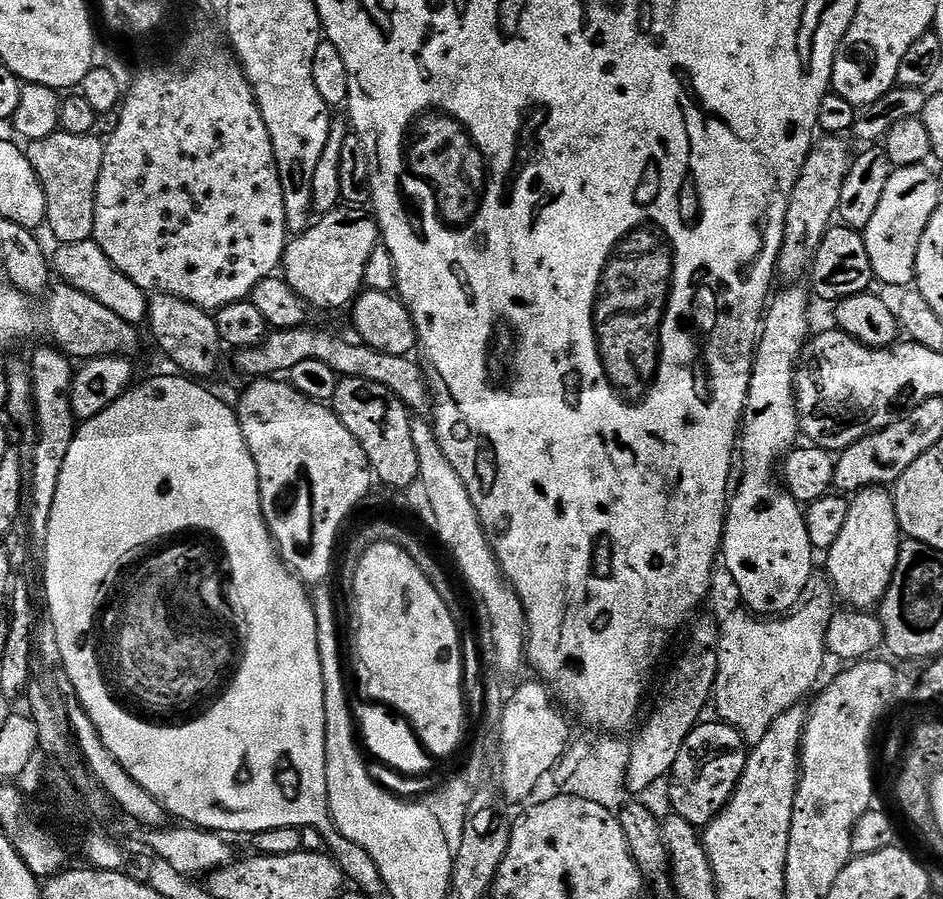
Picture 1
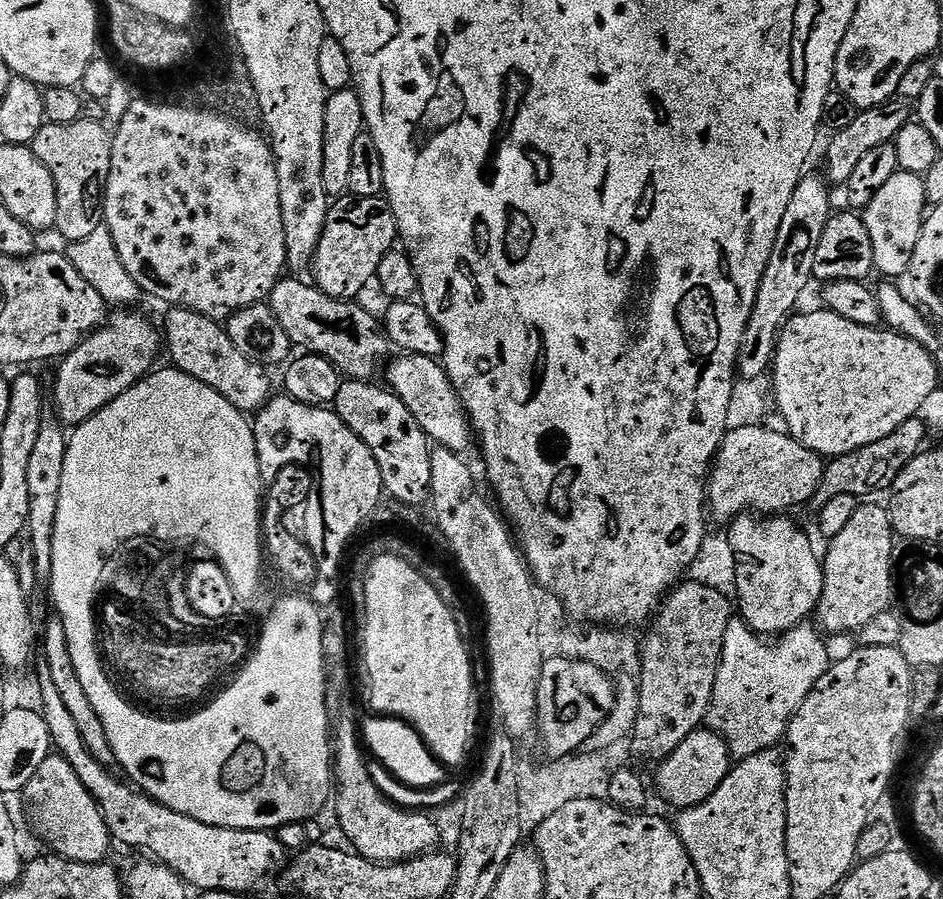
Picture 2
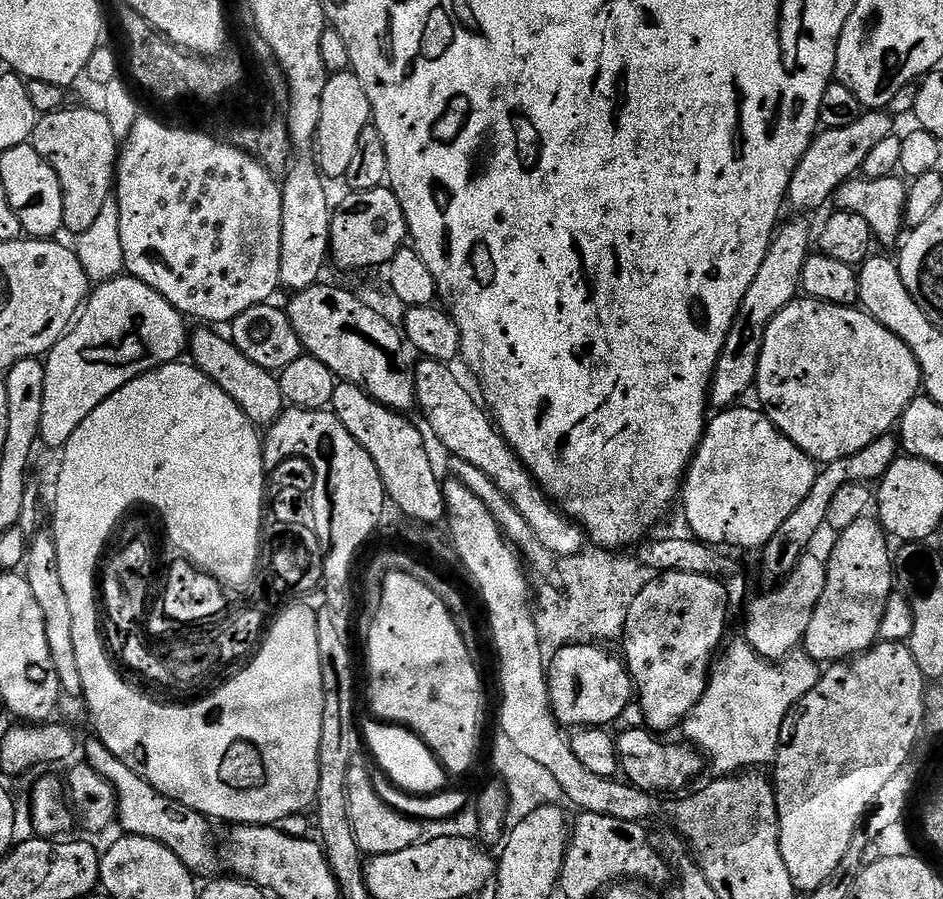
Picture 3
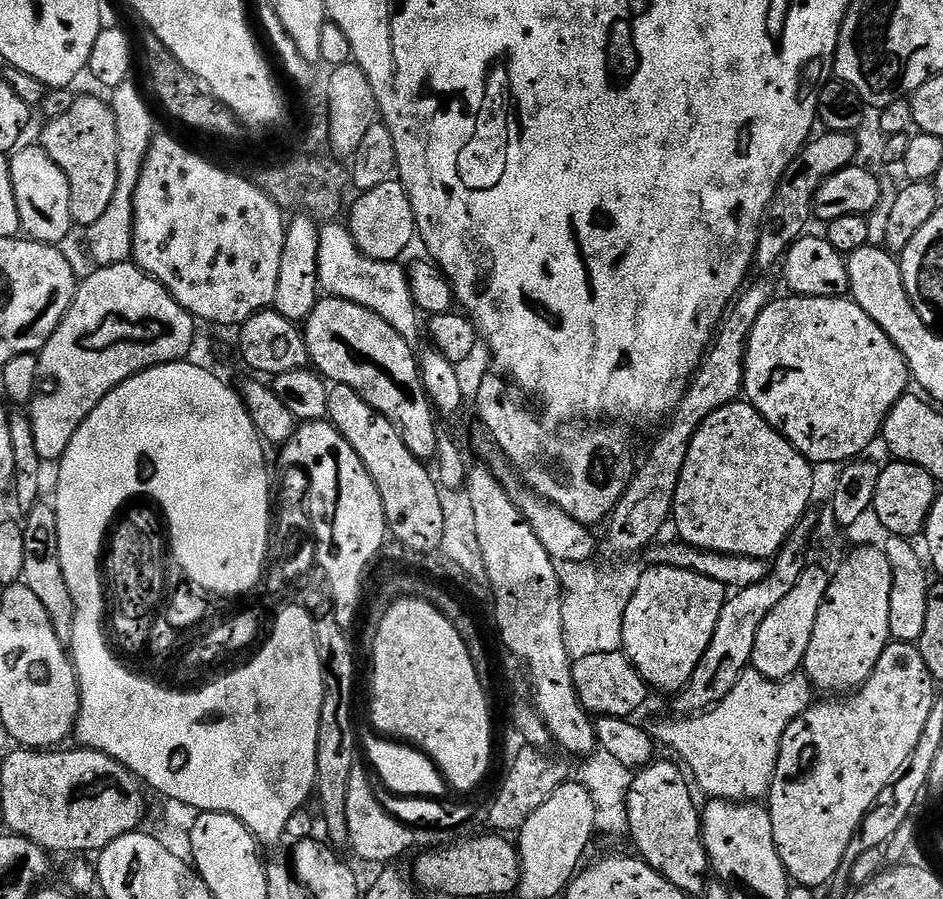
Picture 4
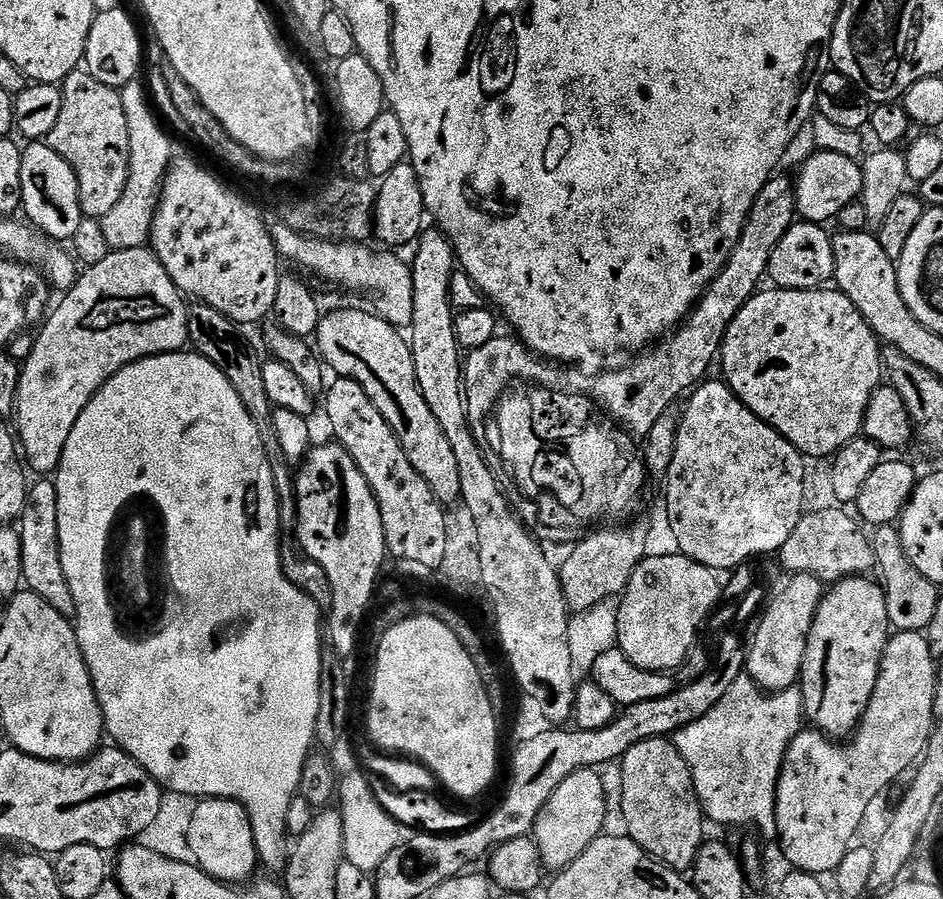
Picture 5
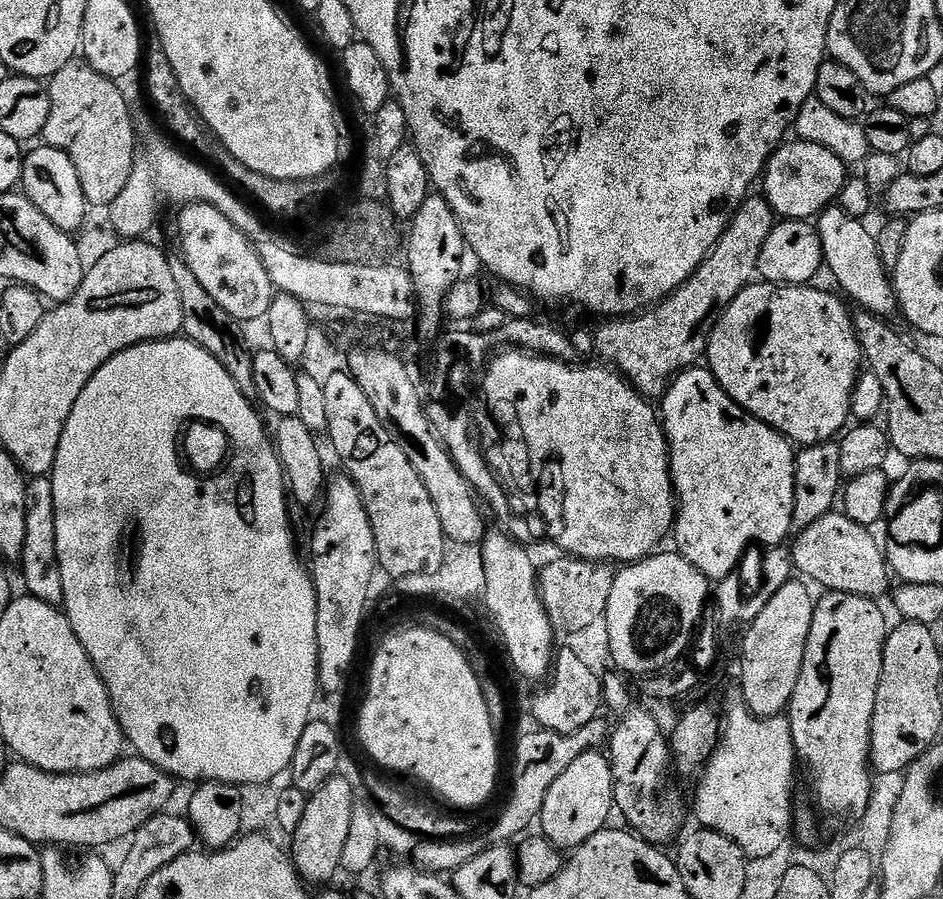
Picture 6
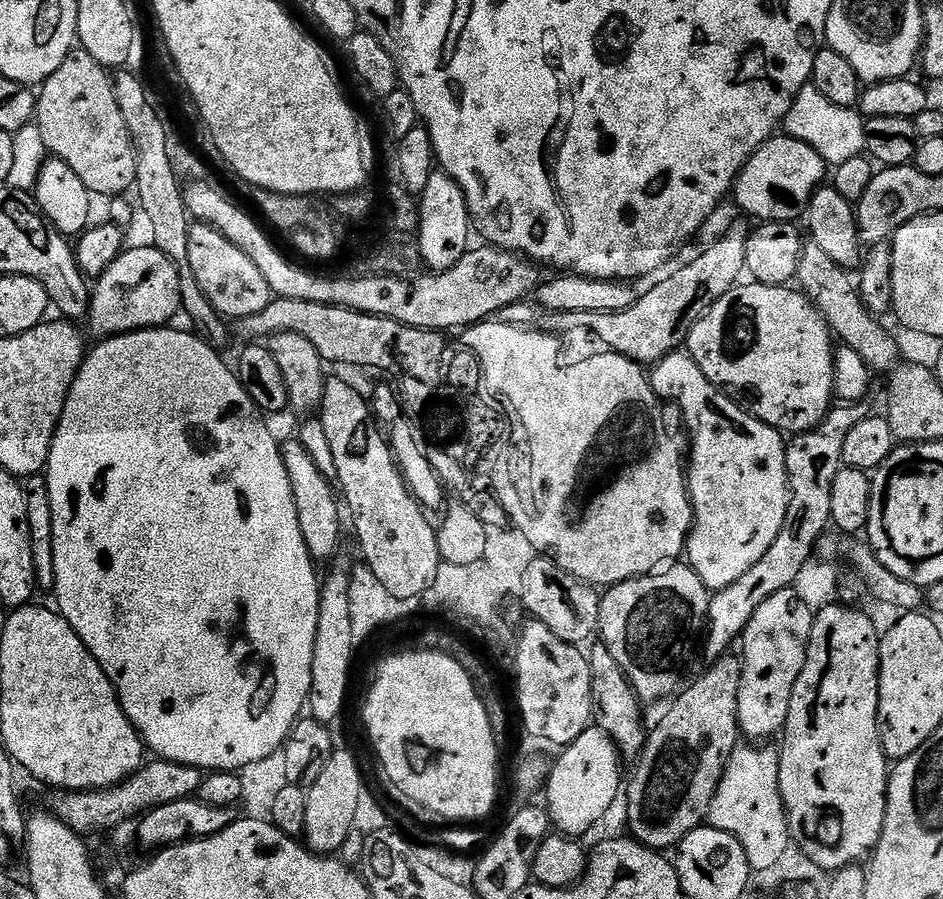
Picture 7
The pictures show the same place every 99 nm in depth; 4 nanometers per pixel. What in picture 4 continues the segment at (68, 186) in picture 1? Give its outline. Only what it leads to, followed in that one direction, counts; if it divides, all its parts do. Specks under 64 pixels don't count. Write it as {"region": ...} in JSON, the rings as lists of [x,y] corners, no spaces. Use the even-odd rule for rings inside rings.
{"region":[[[81,95],[66,114],[51,118],[47,123],[48,125],[45,126],[44,133],[41,134],[40,140],[38,140],[39,147],[44,148],[46,154],[50,154],[50,158],[54,158],[54,162],[58,162],[62,174],[66,174],[66,182],[70,182],[70,214],[72,215],[73,225],[80,227],[81,224],[81,229],[86,230],[90,226],[94,226],[94,222],[98,222],[98,218],[102,218],[102,214],[106,214],[106,210],[114,198],[114,190],[118,190],[118,126],[114,122],[111,103],[107,99],[99,100],[96,96]]]}

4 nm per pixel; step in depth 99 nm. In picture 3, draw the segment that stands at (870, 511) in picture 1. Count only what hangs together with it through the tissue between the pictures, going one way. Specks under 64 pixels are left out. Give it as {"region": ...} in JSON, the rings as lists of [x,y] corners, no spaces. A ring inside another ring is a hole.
{"region":[[[866,515],[854,522],[854,526],[846,526],[846,530],[835,539],[836,545],[833,546],[832,553],[826,556],[826,590],[822,590],[822,598],[818,598],[814,618],[810,618],[810,626],[806,626],[802,641],[803,651],[817,662],[847,662],[877,643],[888,598],[894,591],[894,552],[893,549],[888,549],[890,537],[880,525],[879,519]]]}

